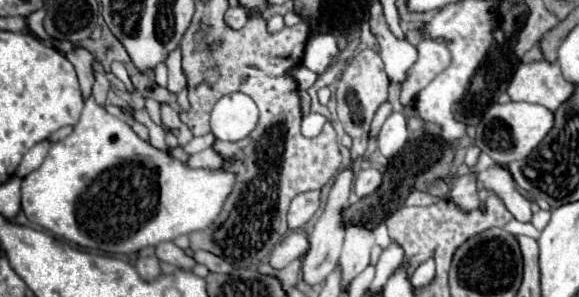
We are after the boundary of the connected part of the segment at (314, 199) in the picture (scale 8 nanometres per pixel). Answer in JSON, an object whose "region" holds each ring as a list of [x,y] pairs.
{"region":[[[320,190],[298,194],[288,210],[288,228],[302,230],[320,208]]]}

